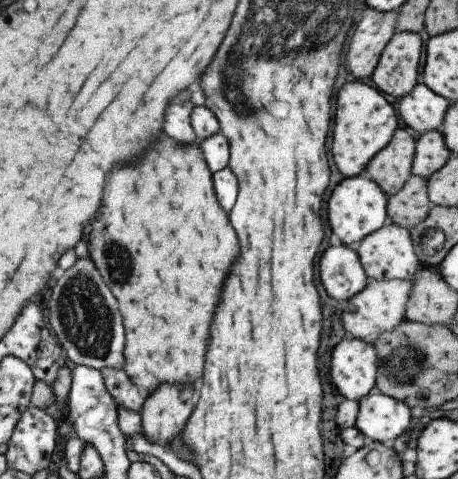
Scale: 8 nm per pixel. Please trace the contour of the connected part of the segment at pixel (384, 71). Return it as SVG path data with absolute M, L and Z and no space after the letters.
M396 33L386 44L371 74L372 83L395 98L409 95L417 84L417 66L421 58L418 33Z

